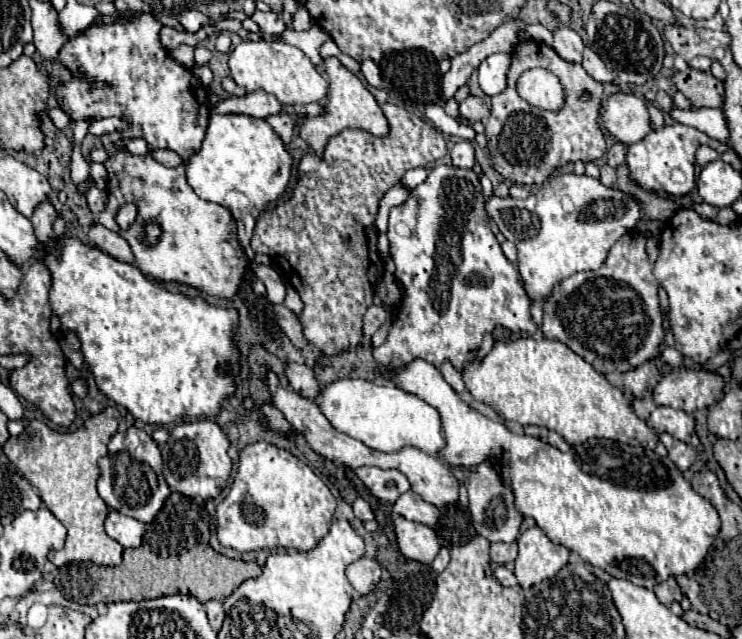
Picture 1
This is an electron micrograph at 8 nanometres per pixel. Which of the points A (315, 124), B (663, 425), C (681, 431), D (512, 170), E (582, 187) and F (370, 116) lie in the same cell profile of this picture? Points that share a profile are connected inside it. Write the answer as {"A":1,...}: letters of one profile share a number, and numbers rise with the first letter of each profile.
{"A":1,"B":2,"C":2,"D":3,"E":4,"F":1}

